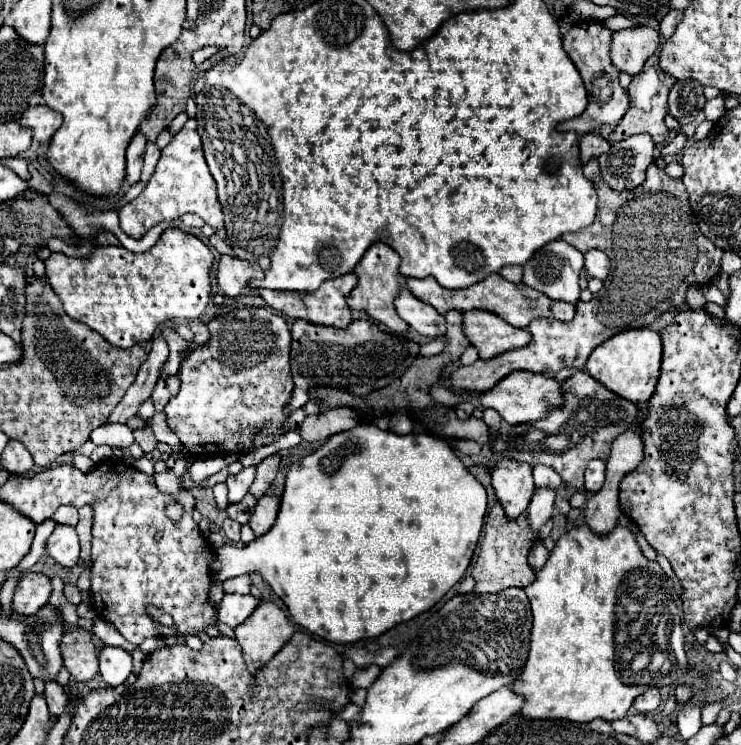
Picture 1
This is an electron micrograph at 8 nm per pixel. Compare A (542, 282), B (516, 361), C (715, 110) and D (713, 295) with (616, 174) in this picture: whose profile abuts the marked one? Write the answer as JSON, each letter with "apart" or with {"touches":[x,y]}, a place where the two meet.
{"A":"apart","B":{"touches":[617,190]},"C":"apart","D":"apart"}

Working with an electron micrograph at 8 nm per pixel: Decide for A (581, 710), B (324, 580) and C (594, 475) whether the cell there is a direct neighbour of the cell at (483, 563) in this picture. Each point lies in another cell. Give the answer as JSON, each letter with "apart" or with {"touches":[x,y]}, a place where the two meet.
{"A":{"touches":[531,582]},"B":{"touches":[480,536]},"C":"apart"}

